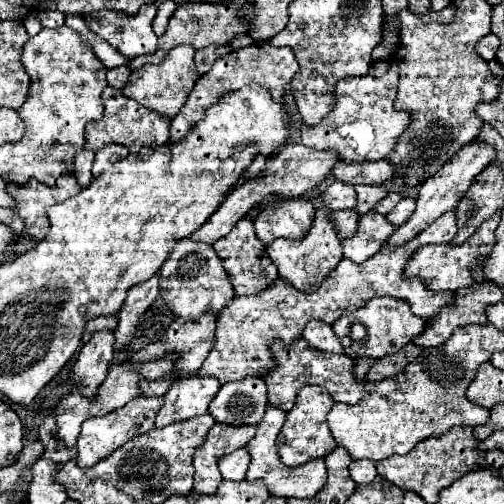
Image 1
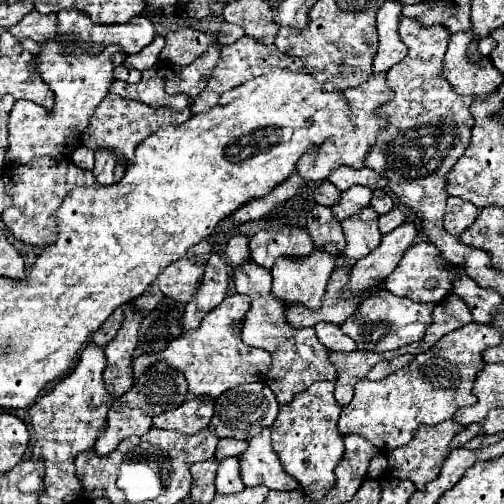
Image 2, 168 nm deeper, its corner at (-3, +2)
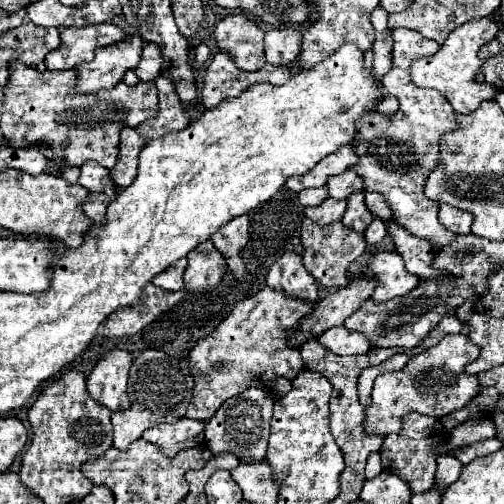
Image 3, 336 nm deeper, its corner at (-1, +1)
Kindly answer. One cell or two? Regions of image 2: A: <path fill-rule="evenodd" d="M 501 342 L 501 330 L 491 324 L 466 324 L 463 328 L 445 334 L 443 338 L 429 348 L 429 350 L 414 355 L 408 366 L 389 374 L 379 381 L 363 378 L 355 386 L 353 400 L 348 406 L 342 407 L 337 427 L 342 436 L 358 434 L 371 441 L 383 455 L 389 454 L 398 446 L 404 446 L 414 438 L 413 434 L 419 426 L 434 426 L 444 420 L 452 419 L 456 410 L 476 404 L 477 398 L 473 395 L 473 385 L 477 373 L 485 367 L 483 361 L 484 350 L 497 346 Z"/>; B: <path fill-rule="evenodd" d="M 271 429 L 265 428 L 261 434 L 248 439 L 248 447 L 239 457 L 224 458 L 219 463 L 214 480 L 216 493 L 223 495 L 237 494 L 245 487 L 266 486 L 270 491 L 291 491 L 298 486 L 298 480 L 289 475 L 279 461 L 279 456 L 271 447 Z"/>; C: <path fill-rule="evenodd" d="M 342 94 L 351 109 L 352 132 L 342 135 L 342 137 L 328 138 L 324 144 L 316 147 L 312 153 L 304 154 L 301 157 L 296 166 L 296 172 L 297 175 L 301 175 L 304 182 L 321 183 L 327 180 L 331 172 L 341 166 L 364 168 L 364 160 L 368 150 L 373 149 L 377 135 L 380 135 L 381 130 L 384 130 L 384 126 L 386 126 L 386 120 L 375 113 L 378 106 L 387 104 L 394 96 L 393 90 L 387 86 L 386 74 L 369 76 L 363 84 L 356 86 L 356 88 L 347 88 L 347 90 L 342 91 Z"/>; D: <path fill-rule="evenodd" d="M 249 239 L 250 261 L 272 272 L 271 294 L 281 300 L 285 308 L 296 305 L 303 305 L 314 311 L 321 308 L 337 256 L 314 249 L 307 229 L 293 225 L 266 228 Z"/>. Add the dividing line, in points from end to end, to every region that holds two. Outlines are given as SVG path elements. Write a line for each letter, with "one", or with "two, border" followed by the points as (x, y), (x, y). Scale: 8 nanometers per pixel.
A: one
B: two, border (238, 457), (240, 479), (246, 486)
C: one
D: two, border (314, 249), (307, 256), (299, 258), (283, 255), (274, 263), (270, 270)

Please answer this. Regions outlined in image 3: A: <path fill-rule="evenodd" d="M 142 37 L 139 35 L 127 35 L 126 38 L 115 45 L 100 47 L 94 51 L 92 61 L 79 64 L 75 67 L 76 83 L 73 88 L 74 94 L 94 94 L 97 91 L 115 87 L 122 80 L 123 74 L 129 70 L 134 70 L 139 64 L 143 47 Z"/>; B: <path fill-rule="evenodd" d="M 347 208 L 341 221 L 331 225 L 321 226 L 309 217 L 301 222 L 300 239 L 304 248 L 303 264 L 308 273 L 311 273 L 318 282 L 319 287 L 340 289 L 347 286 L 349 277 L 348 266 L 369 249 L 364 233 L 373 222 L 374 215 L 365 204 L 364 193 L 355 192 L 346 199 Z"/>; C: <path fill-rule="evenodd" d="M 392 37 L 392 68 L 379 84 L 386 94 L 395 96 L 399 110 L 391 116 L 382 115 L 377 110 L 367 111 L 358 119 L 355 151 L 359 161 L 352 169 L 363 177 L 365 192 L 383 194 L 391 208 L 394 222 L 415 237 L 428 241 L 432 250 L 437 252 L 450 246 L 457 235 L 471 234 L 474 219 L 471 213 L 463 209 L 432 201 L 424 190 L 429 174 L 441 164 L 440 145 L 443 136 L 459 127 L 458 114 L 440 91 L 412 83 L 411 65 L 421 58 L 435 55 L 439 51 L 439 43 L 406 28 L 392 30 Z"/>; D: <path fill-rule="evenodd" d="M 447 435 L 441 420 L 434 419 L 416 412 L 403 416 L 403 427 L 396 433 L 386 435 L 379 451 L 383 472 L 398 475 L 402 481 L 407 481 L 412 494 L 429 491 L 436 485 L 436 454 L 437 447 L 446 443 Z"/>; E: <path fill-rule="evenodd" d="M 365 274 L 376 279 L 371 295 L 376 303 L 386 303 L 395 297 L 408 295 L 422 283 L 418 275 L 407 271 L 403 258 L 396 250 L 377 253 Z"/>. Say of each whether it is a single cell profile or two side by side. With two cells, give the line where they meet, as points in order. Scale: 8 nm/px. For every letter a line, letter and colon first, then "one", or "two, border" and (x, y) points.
A: one
B: two, border (340, 222), (352, 230), (363, 234)
C: two, border (440, 204), (437, 214), (438, 220), (456, 235)
D: one
E: one

